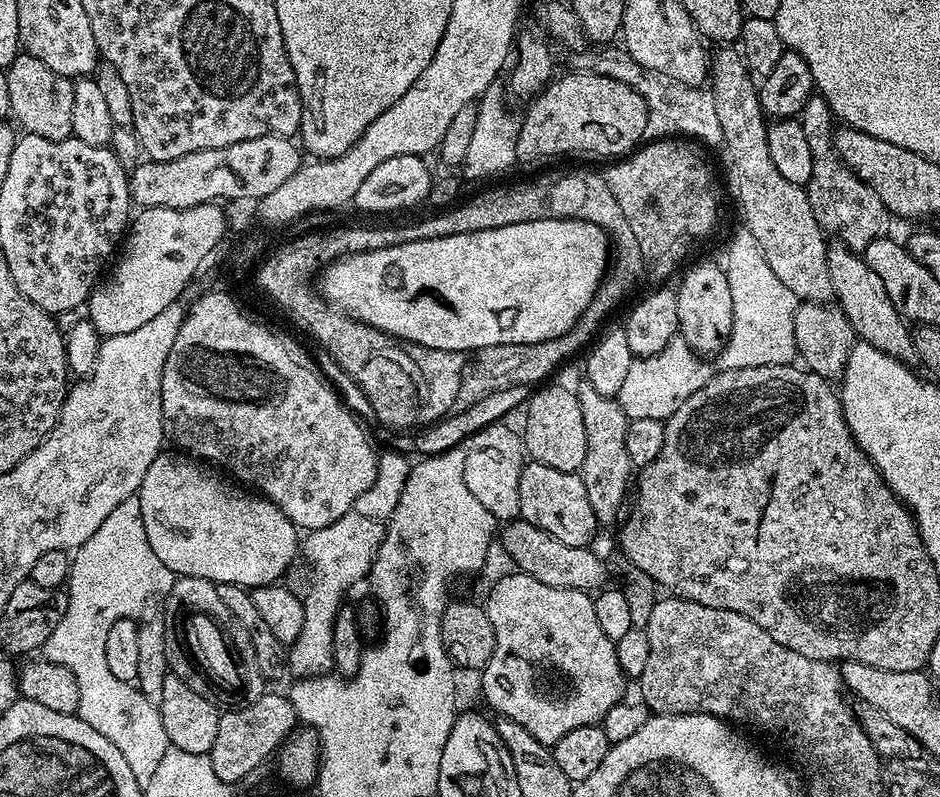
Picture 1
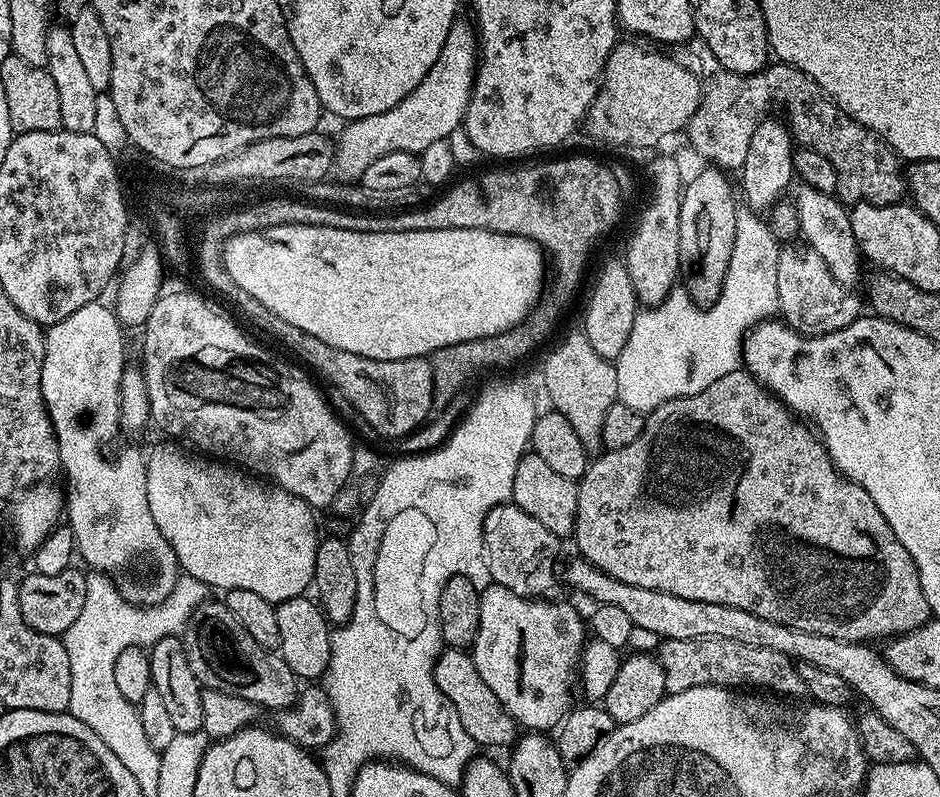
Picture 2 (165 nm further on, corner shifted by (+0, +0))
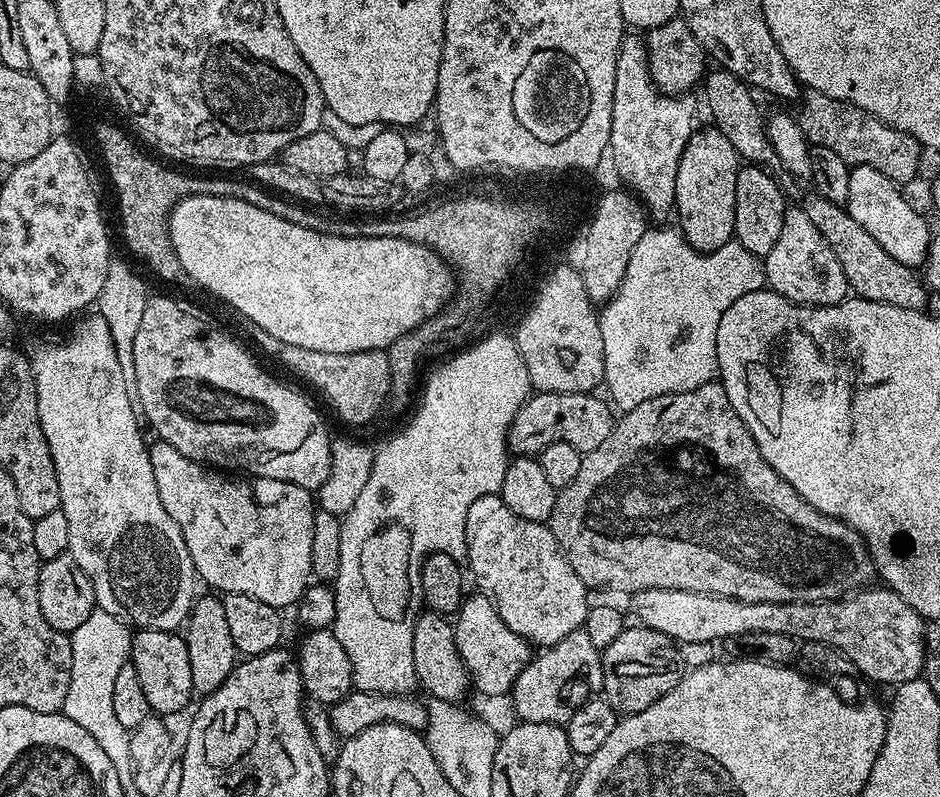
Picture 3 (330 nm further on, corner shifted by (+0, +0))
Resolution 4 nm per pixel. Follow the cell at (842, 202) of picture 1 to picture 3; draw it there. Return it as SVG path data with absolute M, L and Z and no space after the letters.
M815 90L805 91L798 107L800 129L809 145L826 146L826 150L834 150L834 154L838 154L838 158L849 166L870 166L901 186L907 186L919 174L922 155L920 143L910 134L894 130L874 114Z

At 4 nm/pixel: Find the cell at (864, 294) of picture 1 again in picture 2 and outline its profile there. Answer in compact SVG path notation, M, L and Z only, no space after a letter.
M797 183L794 203L798 210L799 235L803 243L814 250L830 266L830 274L842 282L842 286L855 289L860 280L860 264L862 257L860 248L854 238L854 230L850 230L849 209L833 193L814 190L814 186Z

